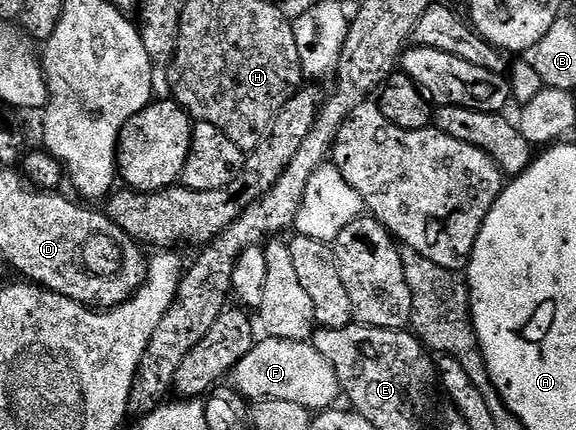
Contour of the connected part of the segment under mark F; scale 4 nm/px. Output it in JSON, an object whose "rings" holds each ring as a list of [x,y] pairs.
{"rings":[[[262,337],[239,360],[233,369],[231,385],[246,400],[287,400],[291,404],[299,404],[310,412],[330,409],[337,397],[342,397],[343,389],[335,368],[327,360],[323,352],[313,347],[312,341],[283,340],[282,338]]]}

